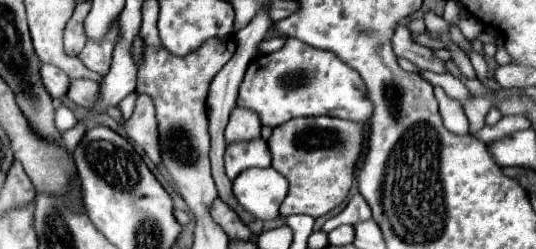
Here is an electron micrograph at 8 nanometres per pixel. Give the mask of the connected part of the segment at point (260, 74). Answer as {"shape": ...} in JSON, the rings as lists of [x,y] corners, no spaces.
{"shape":[[[288,38],[286,44],[278,52],[260,54],[250,62],[244,82],[240,84],[240,94],[238,94],[236,104],[240,108],[254,110],[260,118],[260,124],[270,126],[270,128],[276,128],[296,116],[326,114],[326,116],[336,116],[336,118],[346,118],[346,120],[360,120],[360,122],[366,122],[372,116],[372,102],[368,100],[368,90],[360,74],[354,68],[350,68],[346,62],[342,62],[336,54],[308,46],[296,38]]]}

